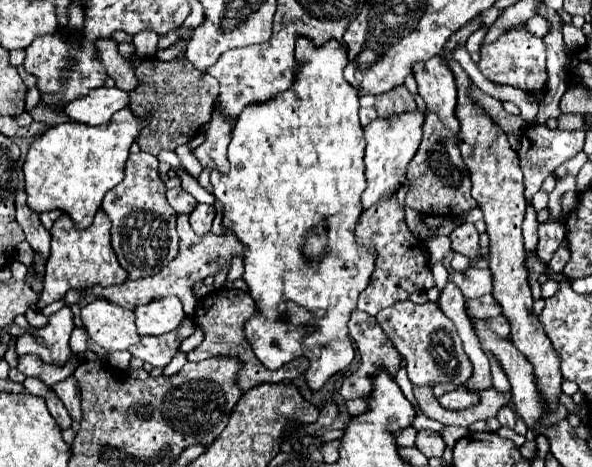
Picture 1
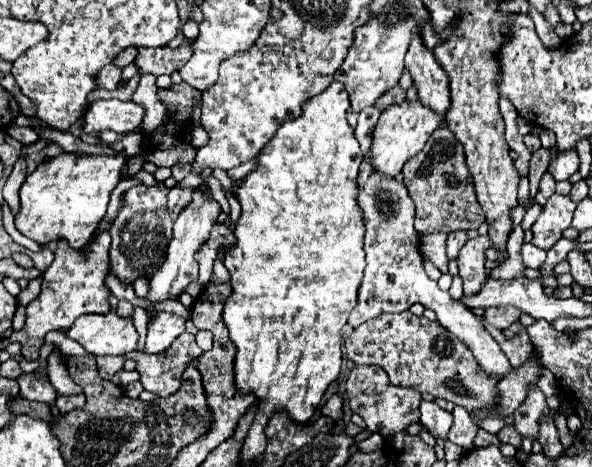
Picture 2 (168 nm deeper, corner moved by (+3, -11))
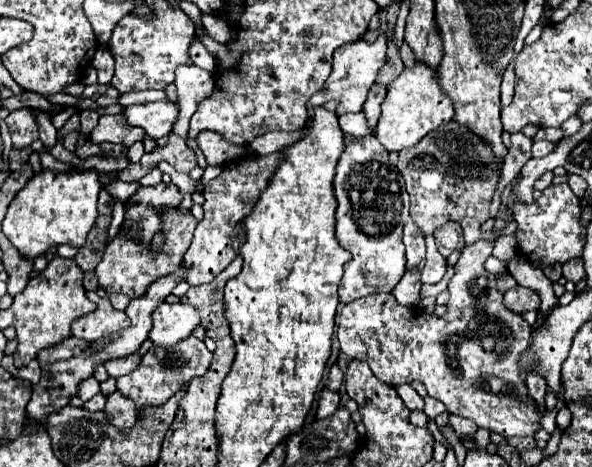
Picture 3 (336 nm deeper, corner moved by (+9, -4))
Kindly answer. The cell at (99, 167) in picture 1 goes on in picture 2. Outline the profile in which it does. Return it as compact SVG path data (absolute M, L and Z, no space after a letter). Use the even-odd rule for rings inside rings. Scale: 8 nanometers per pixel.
M60 154L40 164L20 188L20 212L14 218L16 228L46 246L56 240L68 240L70 248L80 250L96 232L106 216L110 192L116 188L126 164L126 154L118 156L76 156Z

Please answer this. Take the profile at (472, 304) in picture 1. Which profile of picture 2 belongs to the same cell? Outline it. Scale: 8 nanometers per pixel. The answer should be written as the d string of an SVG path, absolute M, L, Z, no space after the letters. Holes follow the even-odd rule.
M494 306L494 308L486 308L486 316L484 320L494 324L500 330L506 330L508 326L512 326L518 318L520 318L520 310L516 308L508 308L508 306Z

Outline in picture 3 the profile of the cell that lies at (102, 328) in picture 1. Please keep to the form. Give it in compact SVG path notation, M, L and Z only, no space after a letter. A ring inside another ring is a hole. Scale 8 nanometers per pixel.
M98 297L98 307L94 313L88 313L74 321L72 335L88 343L108 339L112 333L118 333L130 325L130 319L124 311L118 311L110 305L108 299Z

